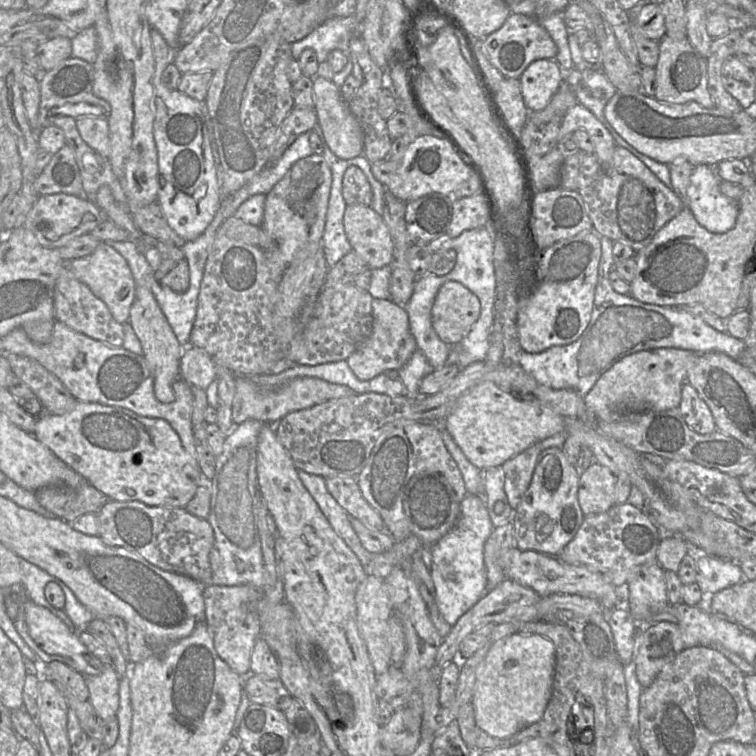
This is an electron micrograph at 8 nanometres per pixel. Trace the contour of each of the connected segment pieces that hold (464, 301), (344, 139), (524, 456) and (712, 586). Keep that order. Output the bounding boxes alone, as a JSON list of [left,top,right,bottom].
[[431,282,481,345],[313,78,364,159],[501,446,542,509],[695,555,748,594]]

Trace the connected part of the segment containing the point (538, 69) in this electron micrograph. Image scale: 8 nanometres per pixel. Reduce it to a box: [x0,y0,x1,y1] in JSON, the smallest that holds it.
[518,59,564,112]

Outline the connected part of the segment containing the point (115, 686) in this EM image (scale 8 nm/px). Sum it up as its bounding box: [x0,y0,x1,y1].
[87,665,119,721]

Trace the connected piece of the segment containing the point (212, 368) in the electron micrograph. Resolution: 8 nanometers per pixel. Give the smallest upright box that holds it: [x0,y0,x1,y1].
[179,346,218,390]

